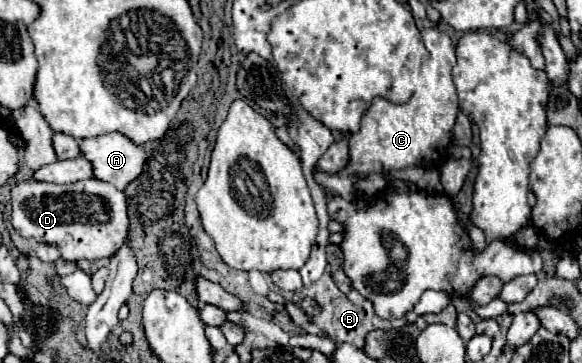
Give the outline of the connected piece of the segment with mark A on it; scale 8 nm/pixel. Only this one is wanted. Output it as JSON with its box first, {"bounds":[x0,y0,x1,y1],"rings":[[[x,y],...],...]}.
{"bounds":[80,133,146,191],"rings":[[[106,133],[106,135],[100,135],[100,137],[82,139],[80,141],[80,147],[82,147],[82,155],[94,165],[96,179],[108,181],[108,183],[112,183],[120,191],[124,191],[124,187],[142,173],[142,167],[146,163],[144,149],[140,145],[134,145],[122,133]]]}

